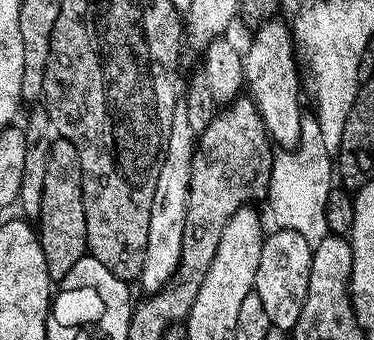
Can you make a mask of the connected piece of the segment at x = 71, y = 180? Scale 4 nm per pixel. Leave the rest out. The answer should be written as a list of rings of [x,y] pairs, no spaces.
[[[57,136],[56,142],[50,147],[50,159],[46,163],[46,183],[42,183],[42,191],[38,194],[40,201],[40,225],[38,232],[42,243],[42,255],[46,255],[46,271],[52,276],[53,282],[61,279],[86,255],[88,240],[86,239],[86,211],[82,207],[82,163],[78,163],[78,151],[74,151],[74,143],[65,137]]]

